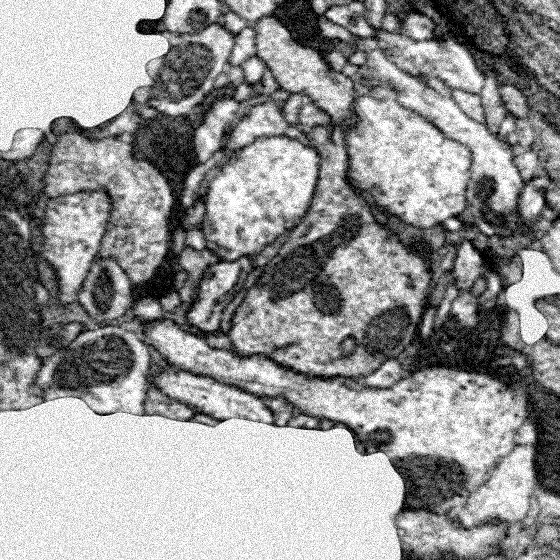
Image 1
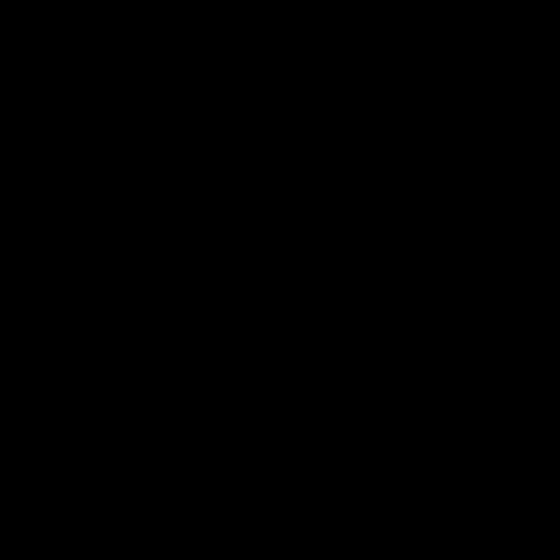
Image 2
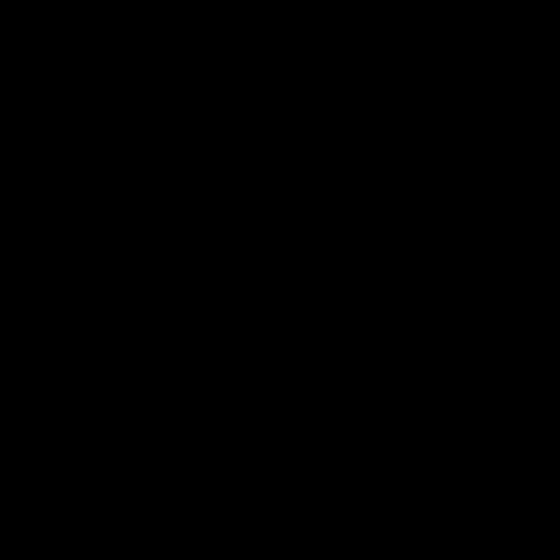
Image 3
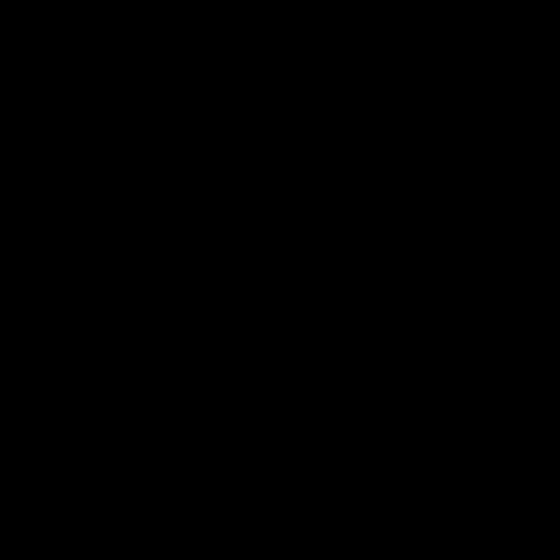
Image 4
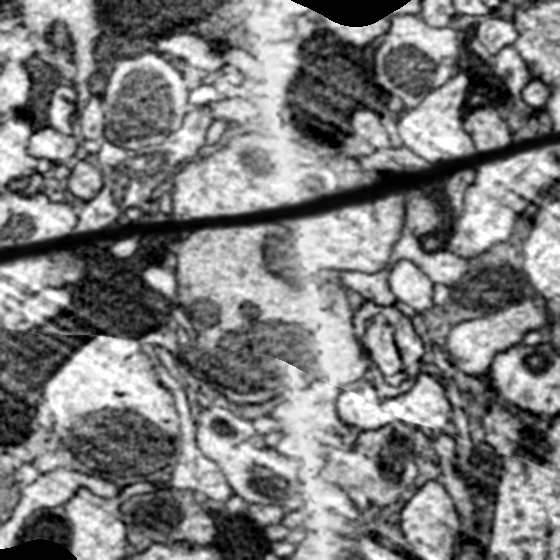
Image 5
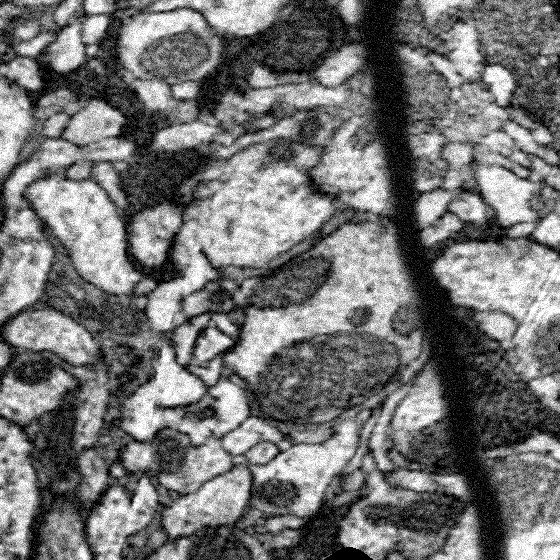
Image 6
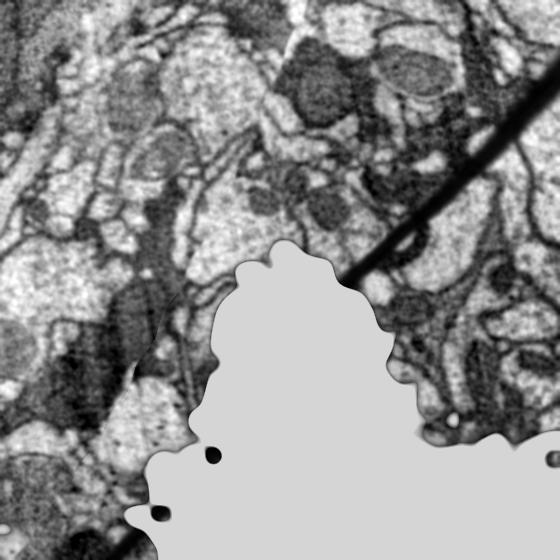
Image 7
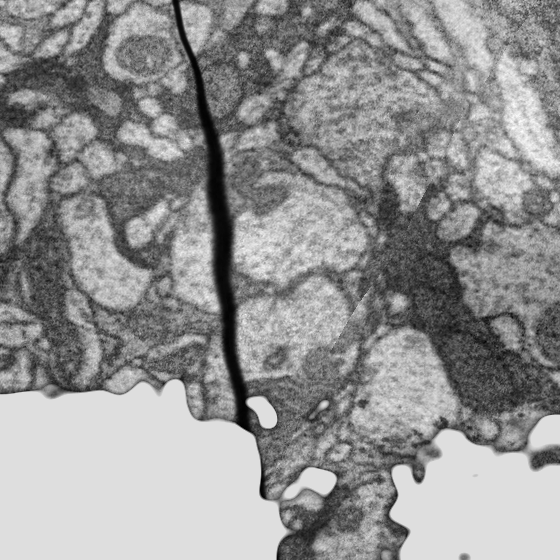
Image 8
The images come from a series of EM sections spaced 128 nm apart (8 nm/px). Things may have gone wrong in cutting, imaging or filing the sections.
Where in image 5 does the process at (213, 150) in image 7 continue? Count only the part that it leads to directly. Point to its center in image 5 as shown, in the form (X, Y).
(234, 111)

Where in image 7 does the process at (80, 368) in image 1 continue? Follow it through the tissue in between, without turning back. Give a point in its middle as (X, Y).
(530, 371)

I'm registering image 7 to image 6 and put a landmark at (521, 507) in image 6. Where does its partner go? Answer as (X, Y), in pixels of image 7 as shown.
(23, 513)

